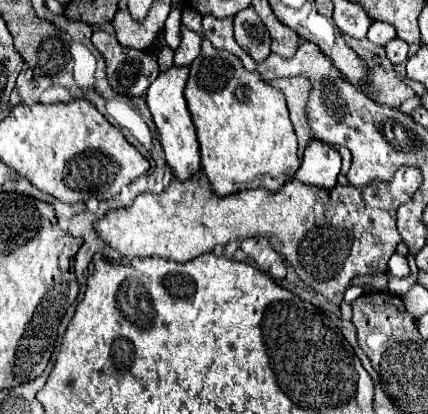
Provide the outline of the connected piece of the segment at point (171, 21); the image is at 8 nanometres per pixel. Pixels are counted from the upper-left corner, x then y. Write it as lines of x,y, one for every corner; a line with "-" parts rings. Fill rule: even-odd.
174,8
172,12
170,12
170,16
168,16
168,20
166,20
166,44
172,48
172,50
176,50
178,46
180,46
180,10
178,8

